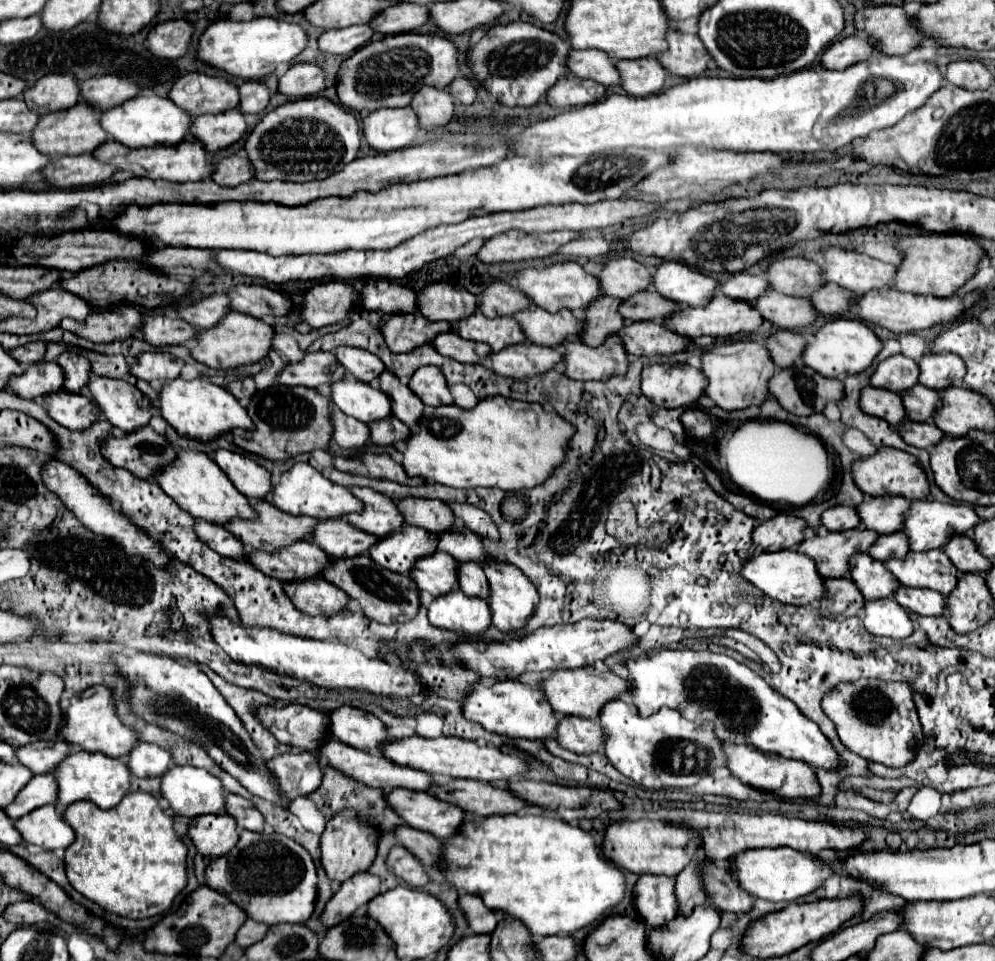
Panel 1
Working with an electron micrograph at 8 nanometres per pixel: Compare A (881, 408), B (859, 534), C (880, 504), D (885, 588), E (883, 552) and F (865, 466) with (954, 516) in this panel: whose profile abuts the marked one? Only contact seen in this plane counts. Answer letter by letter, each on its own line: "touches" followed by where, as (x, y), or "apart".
A: apart
B: apart
C: touches (905, 515)
D: apart
E: touches (908, 539)
F: touches (918, 499)

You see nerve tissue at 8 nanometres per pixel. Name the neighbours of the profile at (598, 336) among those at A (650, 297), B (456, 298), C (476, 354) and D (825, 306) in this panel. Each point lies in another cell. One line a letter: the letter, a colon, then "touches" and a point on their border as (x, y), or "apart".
A: touches (620, 312)
B: apart
C: apart
D: apart

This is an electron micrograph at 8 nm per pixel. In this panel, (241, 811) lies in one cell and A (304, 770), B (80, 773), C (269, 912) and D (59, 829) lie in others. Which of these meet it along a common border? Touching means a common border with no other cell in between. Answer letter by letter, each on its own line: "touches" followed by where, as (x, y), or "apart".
A: apart
B: apart
C: touches (250, 830)
D: apart

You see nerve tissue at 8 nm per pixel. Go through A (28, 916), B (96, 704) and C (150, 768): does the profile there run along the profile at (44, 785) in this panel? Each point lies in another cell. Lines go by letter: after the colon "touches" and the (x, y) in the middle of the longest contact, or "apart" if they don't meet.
A: apart
B: apart
C: apart

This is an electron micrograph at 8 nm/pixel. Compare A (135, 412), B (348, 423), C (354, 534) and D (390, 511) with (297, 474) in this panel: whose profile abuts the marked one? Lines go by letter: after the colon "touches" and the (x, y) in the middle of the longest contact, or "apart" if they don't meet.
A: apart
B: apart
C: touches (330, 517)
D: touches (358, 499)

